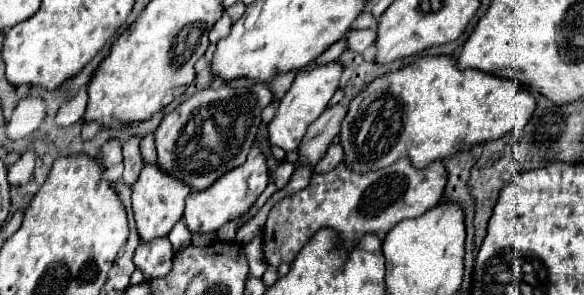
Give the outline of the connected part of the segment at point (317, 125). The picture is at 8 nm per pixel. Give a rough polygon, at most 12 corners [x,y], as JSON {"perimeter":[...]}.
{"perimeter":[[340,101],[316,119],[298,147],[298,163],[324,157],[340,133],[348,105]]}

